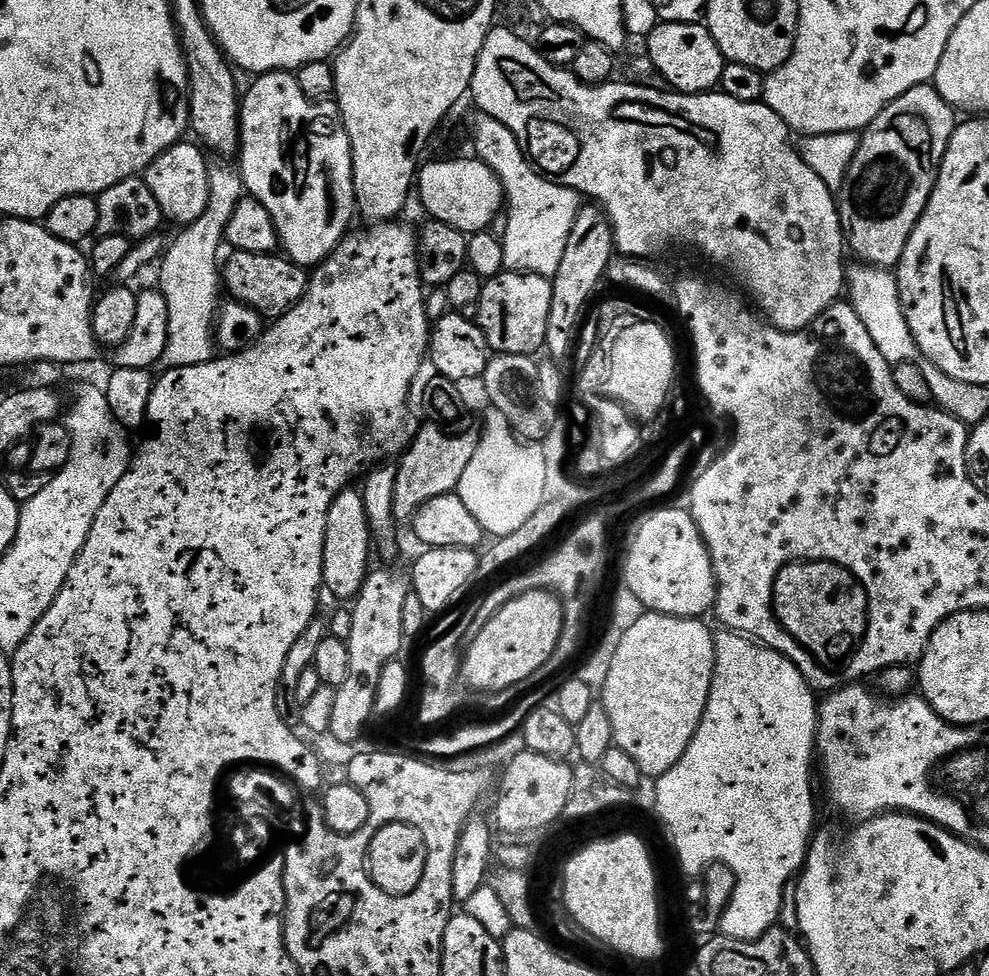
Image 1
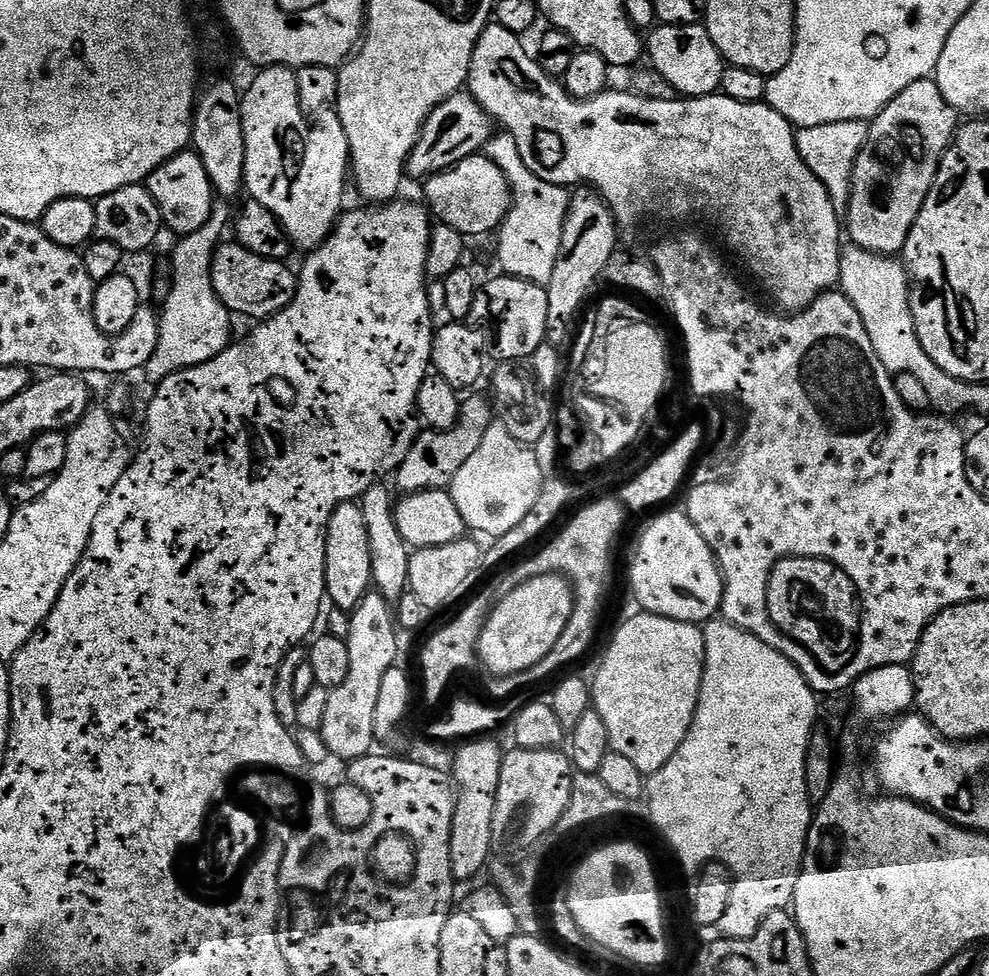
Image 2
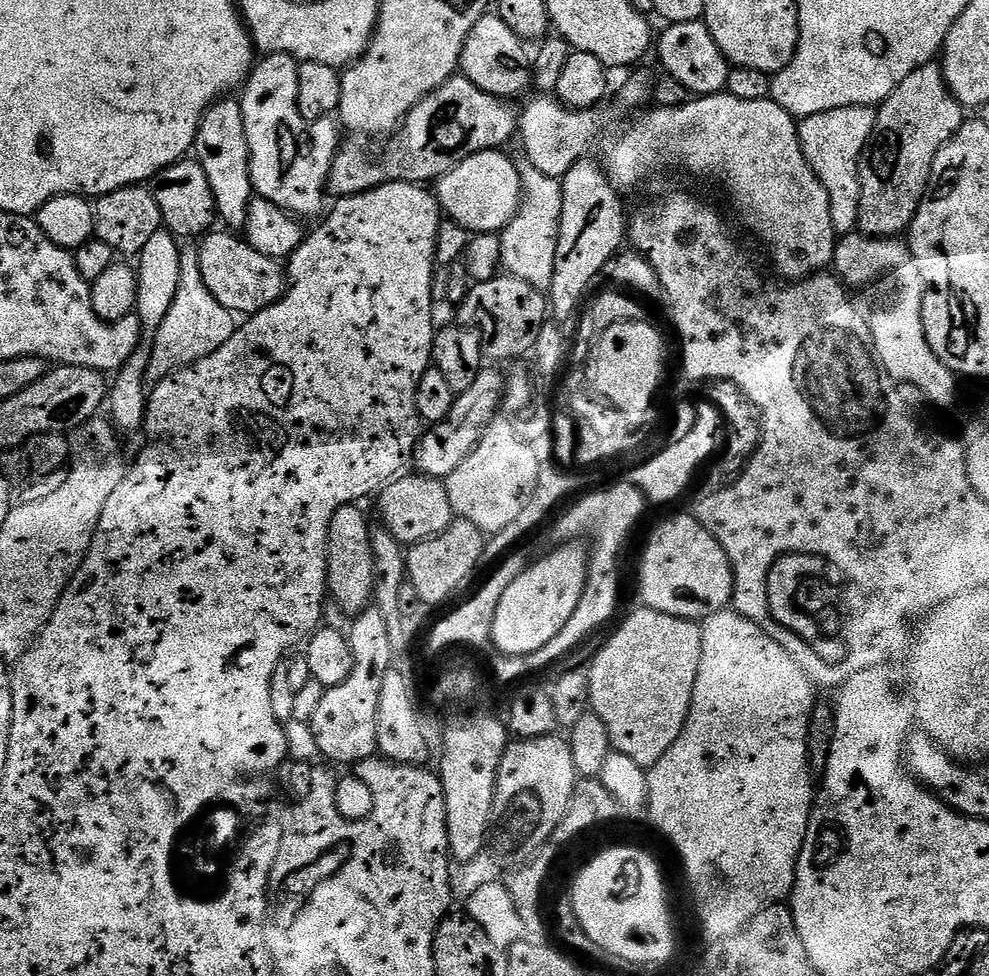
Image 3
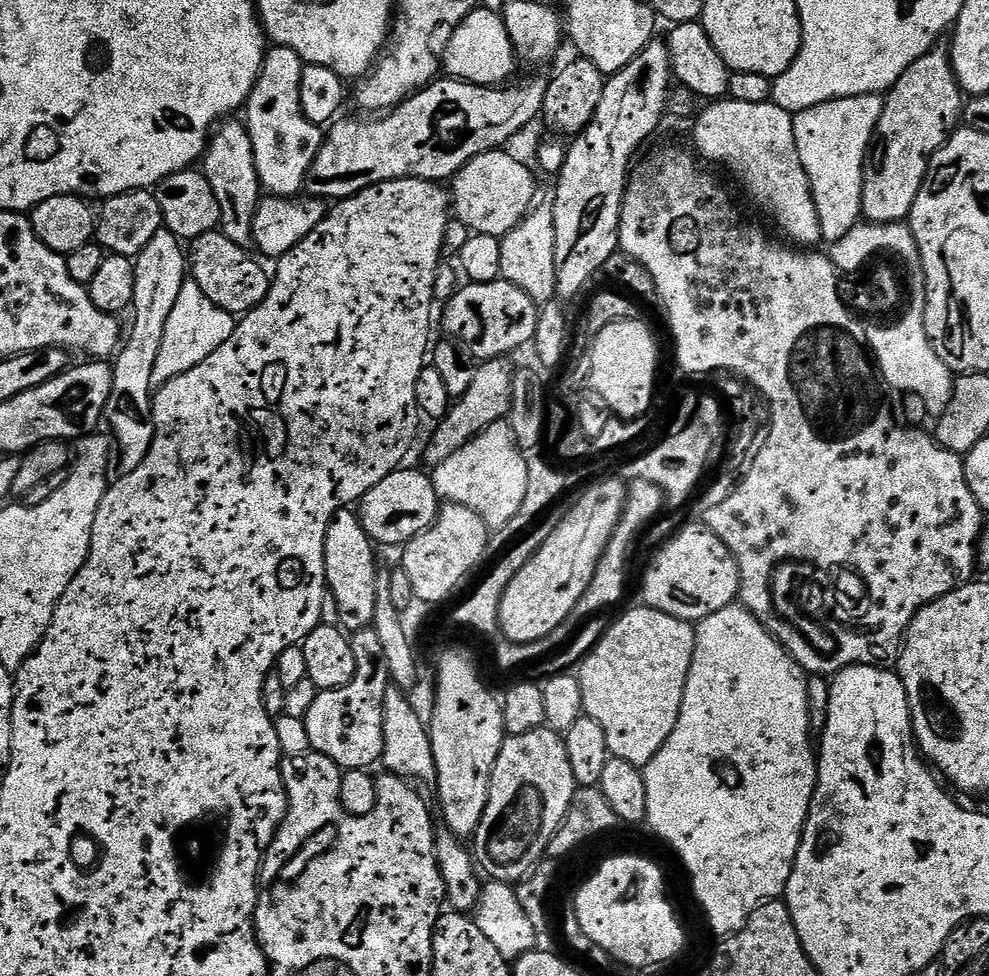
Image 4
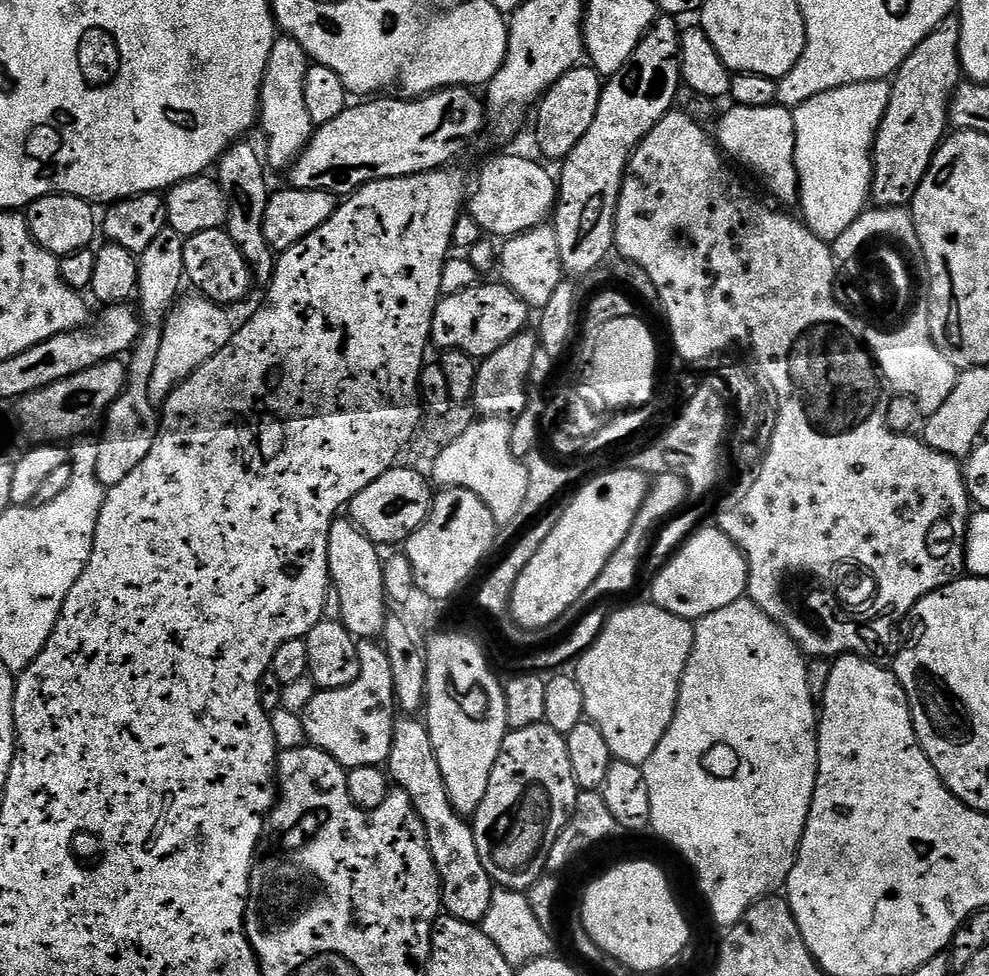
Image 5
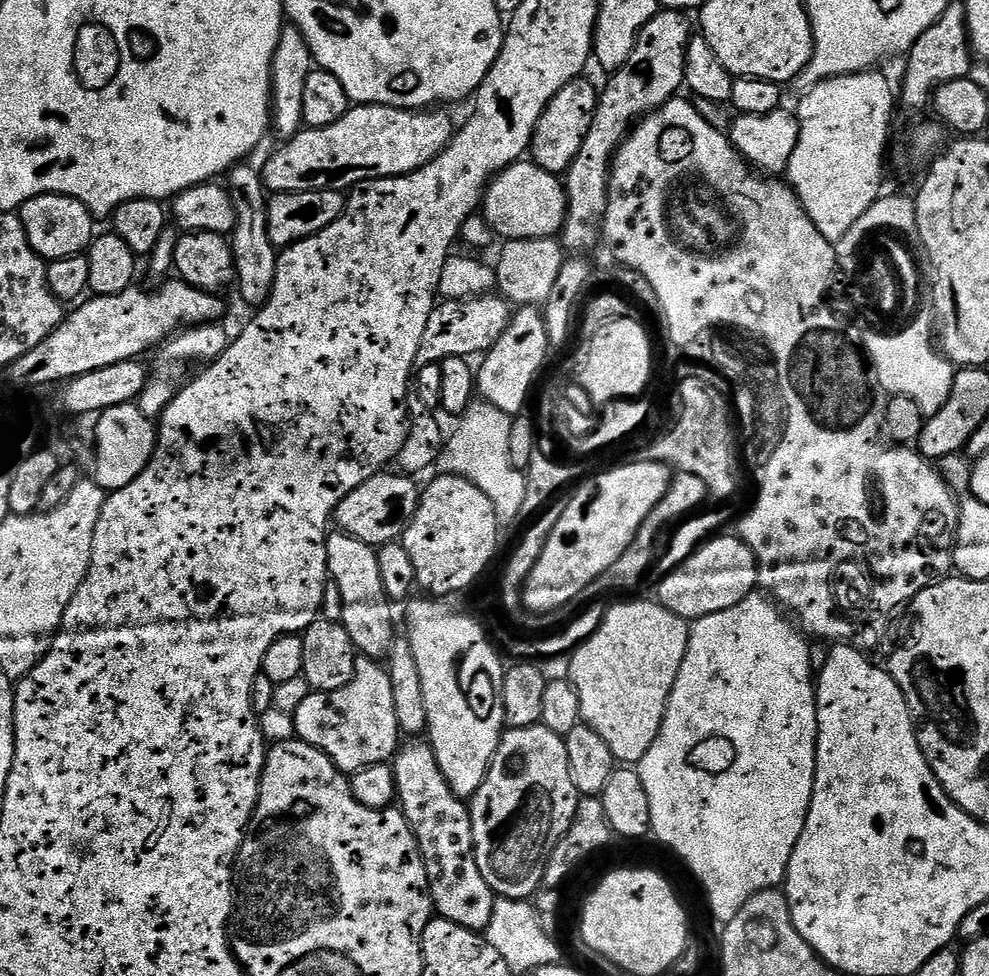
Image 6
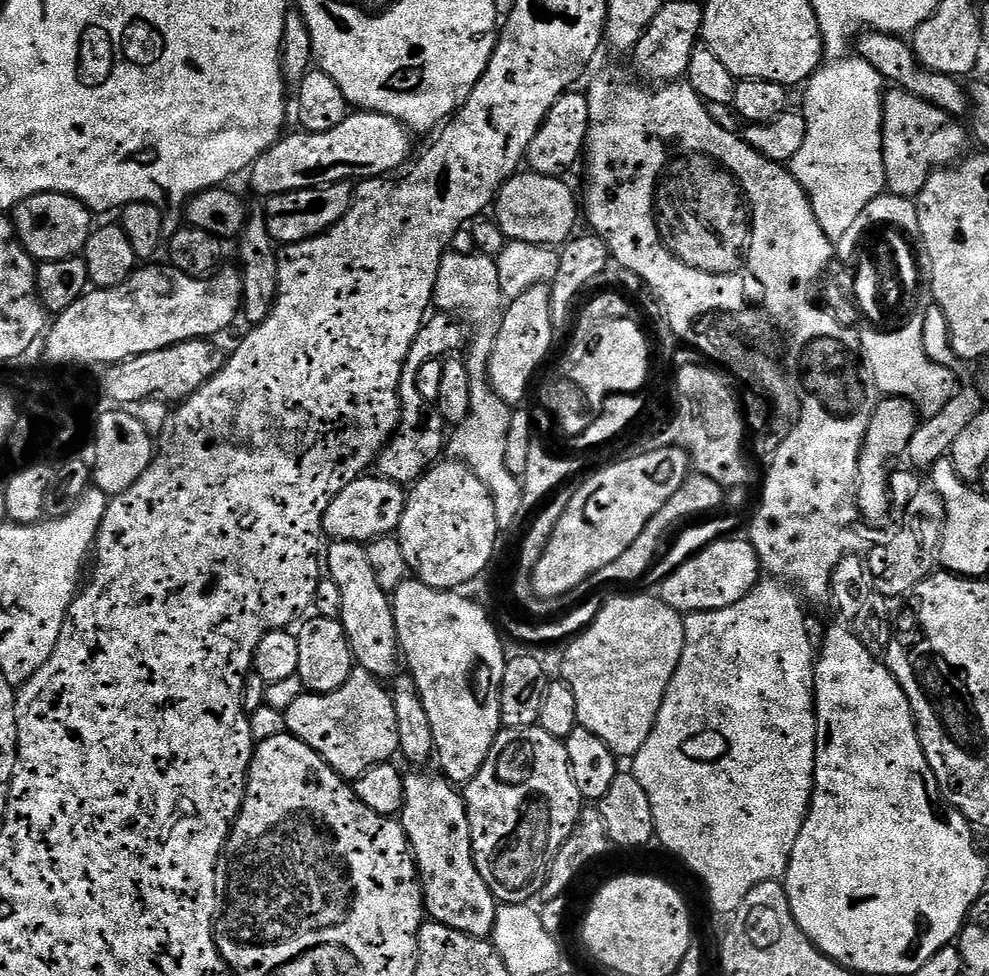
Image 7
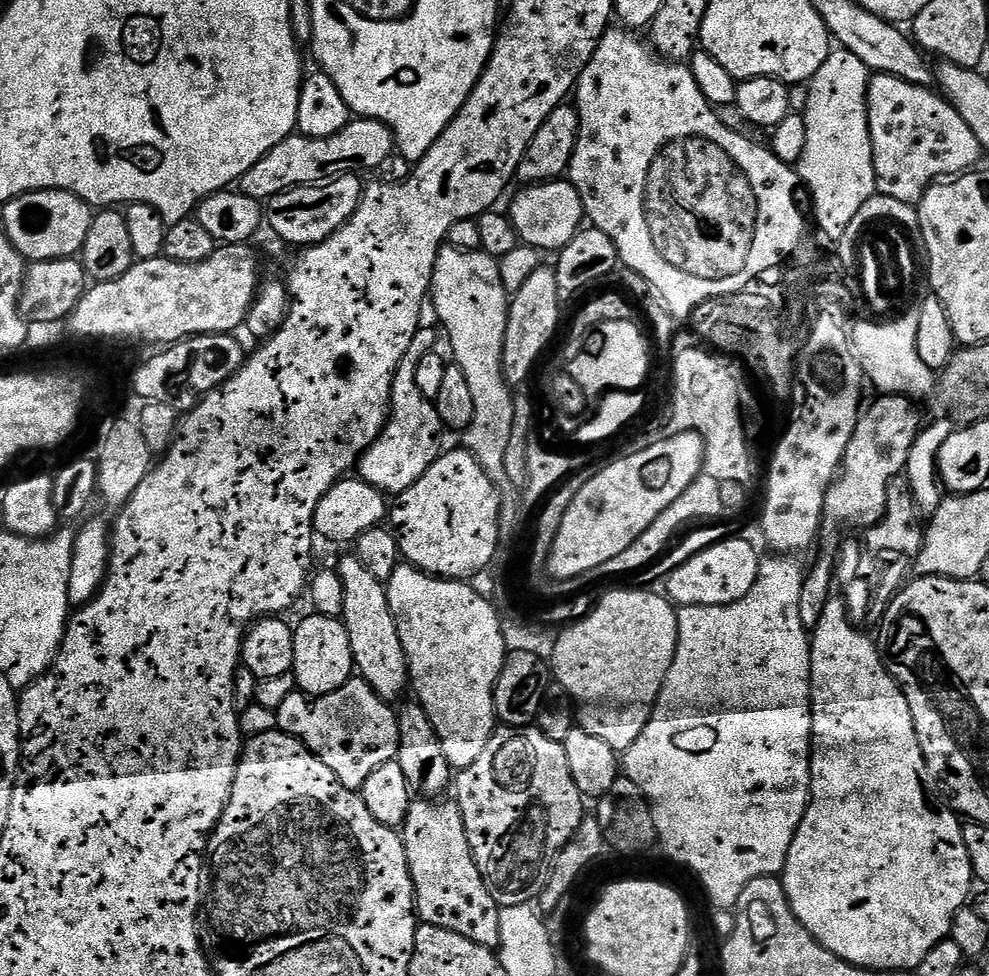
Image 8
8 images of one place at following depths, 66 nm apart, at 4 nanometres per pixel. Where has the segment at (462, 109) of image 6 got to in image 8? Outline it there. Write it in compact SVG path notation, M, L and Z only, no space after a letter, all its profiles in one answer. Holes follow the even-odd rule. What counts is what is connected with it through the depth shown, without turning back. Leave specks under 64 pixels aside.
M363 118L353 119L352 123L347 124L338 134L330 134L330 138L310 138L293 134L287 136L270 154L263 156L238 182L238 190L250 198L267 202L273 200L278 194L282 194L291 188L305 188L308 184L323 184L335 177L345 174L356 174L363 172L366 168L376 168L382 165L395 149L395 137L392 131L384 124L377 120L365 120Z

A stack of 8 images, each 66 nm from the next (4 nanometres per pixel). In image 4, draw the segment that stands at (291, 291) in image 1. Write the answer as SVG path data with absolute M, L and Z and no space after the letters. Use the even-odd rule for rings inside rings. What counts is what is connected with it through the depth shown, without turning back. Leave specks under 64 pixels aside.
M217 230L200 235L190 244L190 278L202 286L202 294L222 310L239 318L254 310L266 298L270 272L252 260L244 248L230 242L223 232Z

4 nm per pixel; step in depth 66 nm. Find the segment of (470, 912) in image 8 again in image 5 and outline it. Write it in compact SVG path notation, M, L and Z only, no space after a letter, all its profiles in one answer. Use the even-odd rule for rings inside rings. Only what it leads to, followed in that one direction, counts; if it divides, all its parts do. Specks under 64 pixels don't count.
M420 718L397 719L386 771L391 783L406 793L418 818L422 818L430 858L434 858L440 879L443 911L462 922L479 925L486 918L486 910L490 910L494 885L486 874L486 866L482 866L482 858L478 858L471 823L454 810L450 794L446 794L446 782L442 782L442 770L438 770L438 758L434 754L434 742L430 742L427 723L416 719Z

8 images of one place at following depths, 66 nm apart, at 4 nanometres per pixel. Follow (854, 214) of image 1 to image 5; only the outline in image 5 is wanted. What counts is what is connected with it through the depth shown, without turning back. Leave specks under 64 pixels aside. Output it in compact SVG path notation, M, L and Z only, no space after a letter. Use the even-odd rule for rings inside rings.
M959 15L948 16L918 44L910 58L906 58L895 76L891 77L892 93L888 109L872 145L871 199L879 207L903 208L911 205L912 195L928 173L936 149L949 131L948 106L962 83L959 34Z

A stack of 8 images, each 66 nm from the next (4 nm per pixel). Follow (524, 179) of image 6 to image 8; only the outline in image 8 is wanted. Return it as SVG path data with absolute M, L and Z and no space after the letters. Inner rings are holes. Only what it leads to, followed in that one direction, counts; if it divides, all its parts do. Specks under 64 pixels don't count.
M567 179L550 180L546 184L533 184L524 186L519 189L521 192L512 200L512 209L510 215L512 225L517 234L520 235L521 245L535 248L541 253L552 254L559 253L567 244L576 236L585 223L584 207L582 206L582 198L578 194L578 190Z

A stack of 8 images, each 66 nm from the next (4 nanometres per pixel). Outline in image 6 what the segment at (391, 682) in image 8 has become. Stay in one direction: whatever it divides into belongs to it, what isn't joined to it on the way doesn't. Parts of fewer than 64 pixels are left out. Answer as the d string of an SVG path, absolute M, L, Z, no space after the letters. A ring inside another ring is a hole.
M343 534L329 535L326 543L328 546L328 574L331 583L336 584L342 594L342 623L346 634L350 634L350 642L354 642L357 653L361 656L387 657L394 639L394 633L392 633L393 605L390 603L388 595L384 593L382 574L378 574L377 549L358 538Z

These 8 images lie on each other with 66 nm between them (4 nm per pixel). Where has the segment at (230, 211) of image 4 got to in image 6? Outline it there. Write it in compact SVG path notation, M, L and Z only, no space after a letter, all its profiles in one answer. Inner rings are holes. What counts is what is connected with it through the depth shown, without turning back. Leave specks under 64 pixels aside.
M241 162L231 169L226 176L226 187L234 202L236 225L230 234L233 254L233 266L236 267L235 283L240 284L240 296L252 307L252 310L263 308L274 290L274 274L278 249L270 242L268 233L269 193L264 186L264 177L259 171L251 168L251 163Z

